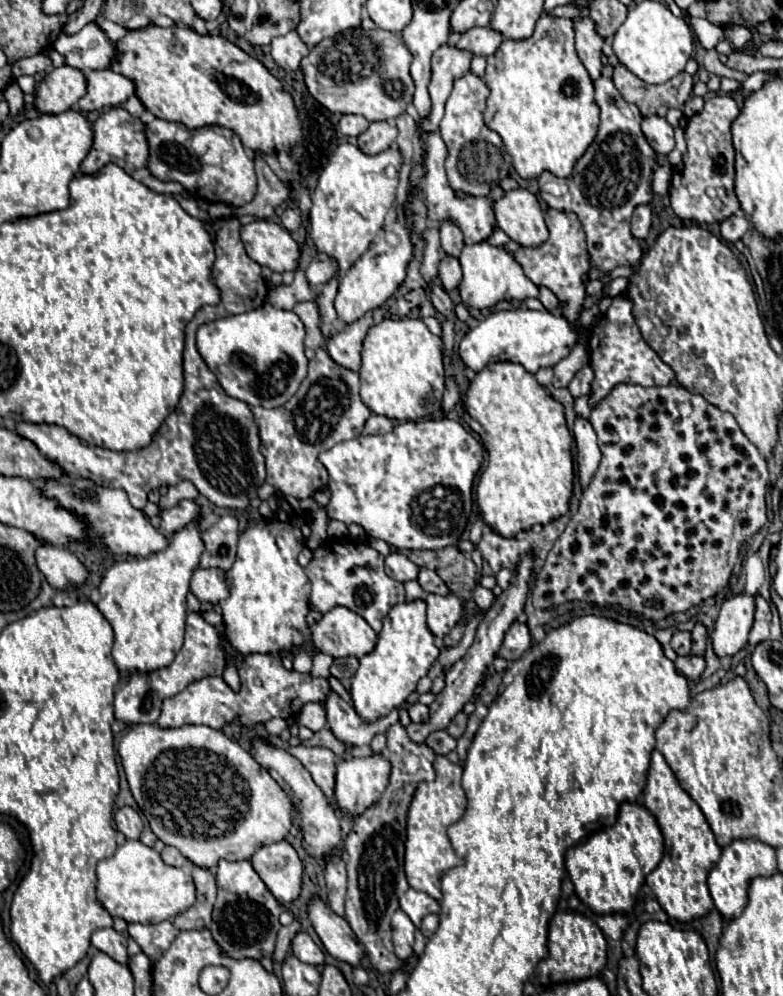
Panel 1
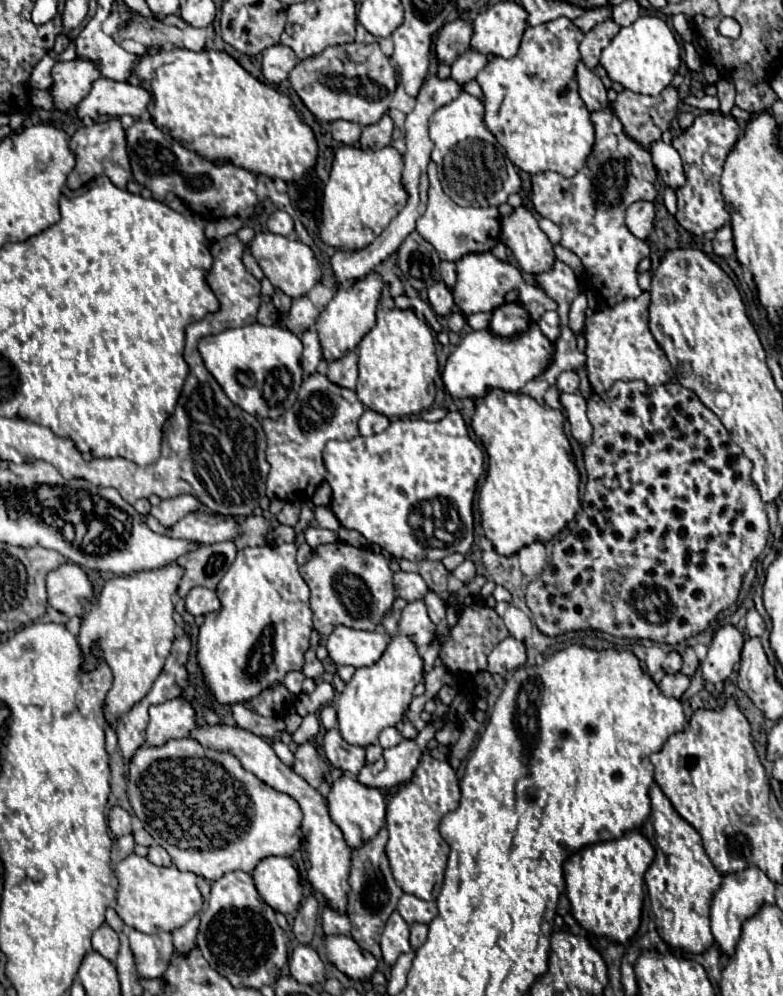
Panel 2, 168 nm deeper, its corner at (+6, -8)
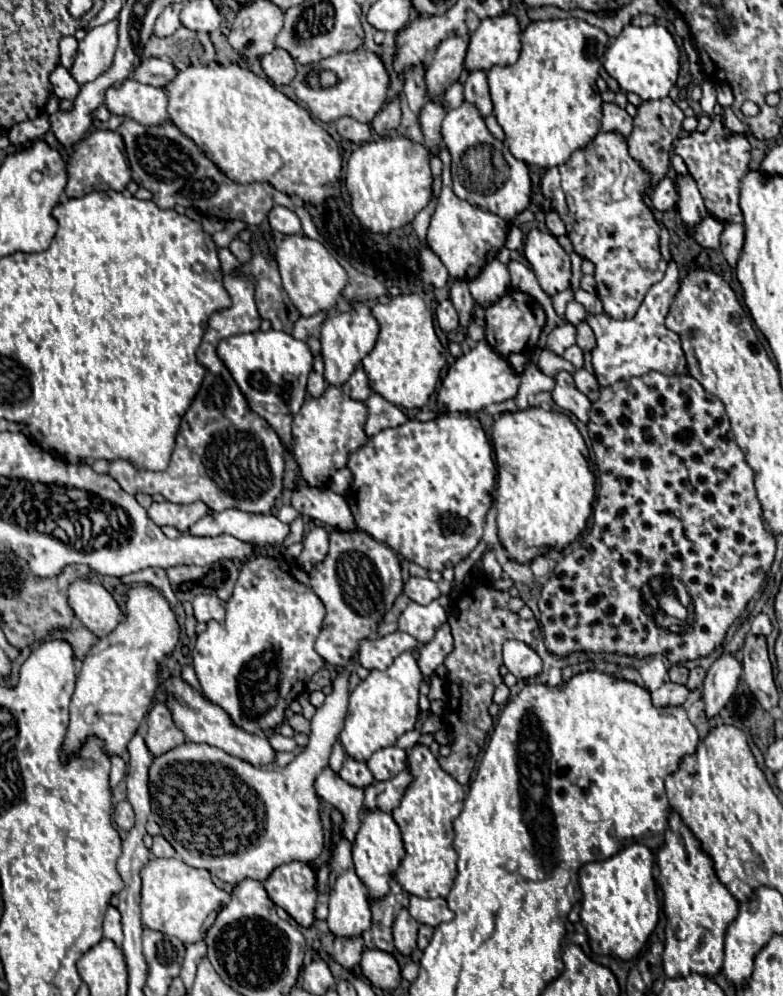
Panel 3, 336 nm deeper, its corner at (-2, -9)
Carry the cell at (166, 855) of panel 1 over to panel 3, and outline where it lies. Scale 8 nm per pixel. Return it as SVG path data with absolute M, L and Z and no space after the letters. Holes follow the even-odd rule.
M153 836L153 848L151 848L151 852L153 852L153 856L163 856L163 858L175 856L173 846L163 836Z

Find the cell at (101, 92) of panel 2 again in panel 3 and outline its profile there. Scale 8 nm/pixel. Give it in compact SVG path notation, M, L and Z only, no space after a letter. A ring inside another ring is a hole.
M133 78L125 80L121 88L109 88L105 94L105 104L113 114L127 116L143 126L167 124L167 102L163 88L141 84Z

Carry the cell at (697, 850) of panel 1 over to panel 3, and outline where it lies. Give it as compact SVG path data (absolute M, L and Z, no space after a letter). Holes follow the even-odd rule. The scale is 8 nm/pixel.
M671 814L669 828L665 832L665 844L657 850L659 864L659 886L663 890L663 912L667 918L665 926L665 952L663 952L663 968L667 978L685 978L687 974L707 974L713 978L723 968L723 942L727 932L727 922L735 918L735 910L739 910L737 900L729 894L729 890L719 882L711 858L701 850L697 838L683 824L679 814Z

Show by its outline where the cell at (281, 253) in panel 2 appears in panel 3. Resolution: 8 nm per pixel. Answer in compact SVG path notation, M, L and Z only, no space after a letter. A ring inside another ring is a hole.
M283 236L275 242L275 258L279 264L283 288L303 316L335 310L337 298L347 286L347 272L321 242L307 236Z

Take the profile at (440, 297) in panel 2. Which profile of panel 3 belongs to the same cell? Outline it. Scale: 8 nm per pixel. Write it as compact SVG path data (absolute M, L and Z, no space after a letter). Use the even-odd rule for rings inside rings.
M443 300L443 302L437 306L435 314L437 314L439 328L441 328L443 332L453 332L453 330L457 330L457 328L459 328L457 312L455 312L455 308L453 308L451 300Z

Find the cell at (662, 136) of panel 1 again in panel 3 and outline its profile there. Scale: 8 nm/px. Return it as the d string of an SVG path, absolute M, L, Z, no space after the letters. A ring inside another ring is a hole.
M677 176L677 186L679 186L679 196L681 196L681 200L677 204L679 216L689 230L695 230L695 226L707 216L703 198L691 176Z

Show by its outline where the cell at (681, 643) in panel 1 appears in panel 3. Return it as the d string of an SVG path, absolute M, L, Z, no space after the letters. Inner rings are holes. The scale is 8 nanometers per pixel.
M671 666L671 668L669 668L669 678L671 678L671 682L675 682L675 684L687 684L689 670L687 670L685 666Z

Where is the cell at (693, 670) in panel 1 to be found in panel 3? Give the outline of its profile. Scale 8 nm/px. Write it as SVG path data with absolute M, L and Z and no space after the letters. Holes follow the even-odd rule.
M667 682L659 690L651 692L651 700L655 702L655 706L681 706L685 702L687 694L689 694L689 690L685 686Z

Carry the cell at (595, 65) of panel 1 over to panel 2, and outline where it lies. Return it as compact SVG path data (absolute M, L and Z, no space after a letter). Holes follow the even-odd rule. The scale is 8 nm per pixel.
M579 61L579 65L577 65L577 81L579 81L579 95L585 101L589 111L597 111L597 109L607 107L605 85L595 75L595 71L589 69L583 61Z

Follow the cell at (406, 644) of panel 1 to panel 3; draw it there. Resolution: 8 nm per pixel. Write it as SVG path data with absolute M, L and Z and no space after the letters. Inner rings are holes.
M403 652L383 672L373 670L349 696L345 728L339 738L345 754L359 762L367 762L375 750L393 746L401 734L413 730L419 714L419 684L421 672L413 652Z

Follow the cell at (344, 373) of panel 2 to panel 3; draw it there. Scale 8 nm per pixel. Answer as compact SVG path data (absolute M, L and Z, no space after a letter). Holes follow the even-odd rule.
M359 366L351 378L341 386L343 394L347 394L349 398L355 398L355 400L361 400L365 402L369 396L371 396L371 388L369 388L369 382L367 382L367 374L365 370Z

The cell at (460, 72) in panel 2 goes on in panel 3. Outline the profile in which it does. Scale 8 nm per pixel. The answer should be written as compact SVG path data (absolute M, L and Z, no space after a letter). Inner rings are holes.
M481 70L469 72L469 76L465 80L465 100L471 102L473 106L477 106L477 110L483 118L493 114L493 104L489 98L489 86L487 86L485 72L481 72Z

